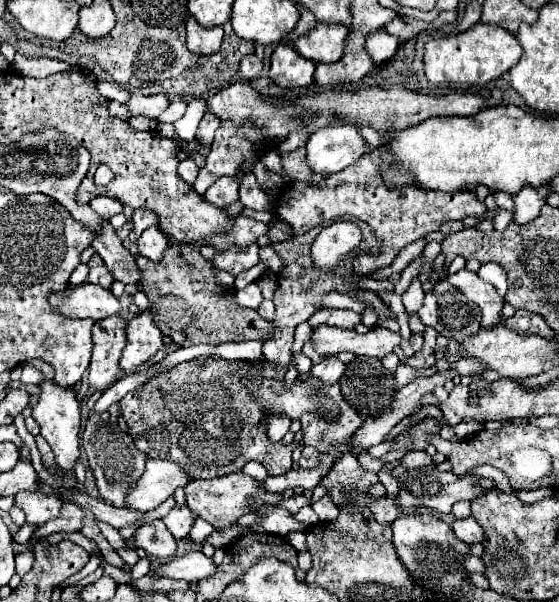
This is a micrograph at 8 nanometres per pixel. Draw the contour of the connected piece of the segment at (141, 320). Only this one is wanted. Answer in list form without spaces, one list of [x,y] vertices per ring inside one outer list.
[[[151,313],[137,315],[127,327],[127,345],[121,355],[121,369],[131,373],[137,365],[151,359],[163,347],[163,335],[155,327]]]

